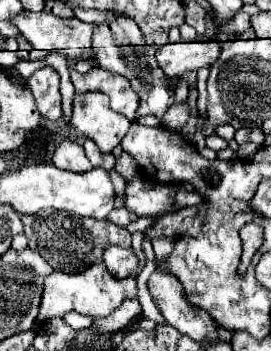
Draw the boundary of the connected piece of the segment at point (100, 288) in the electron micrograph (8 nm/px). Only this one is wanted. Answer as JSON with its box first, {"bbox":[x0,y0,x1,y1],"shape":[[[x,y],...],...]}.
{"bbox":[38,260,137,322],"shape":[[[102,260],[94,262],[88,270],[78,272],[78,274],[56,272],[56,274],[50,274],[50,278],[46,278],[46,282],[44,282],[44,294],[42,294],[42,306],[40,306],[38,320],[46,322],[48,318],[64,316],[70,310],[80,312],[84,316],[90,316],[94,320],[96,318],[104,318],[112,310],[120,308],[120,304],[126,298],[136,298],[136,292],[129,292],[129,290],[137,290],[136,279],[126,278],[116,280],[114,276],[108,274],[108,270],[106,270],[106,266],[104,266]]]}

